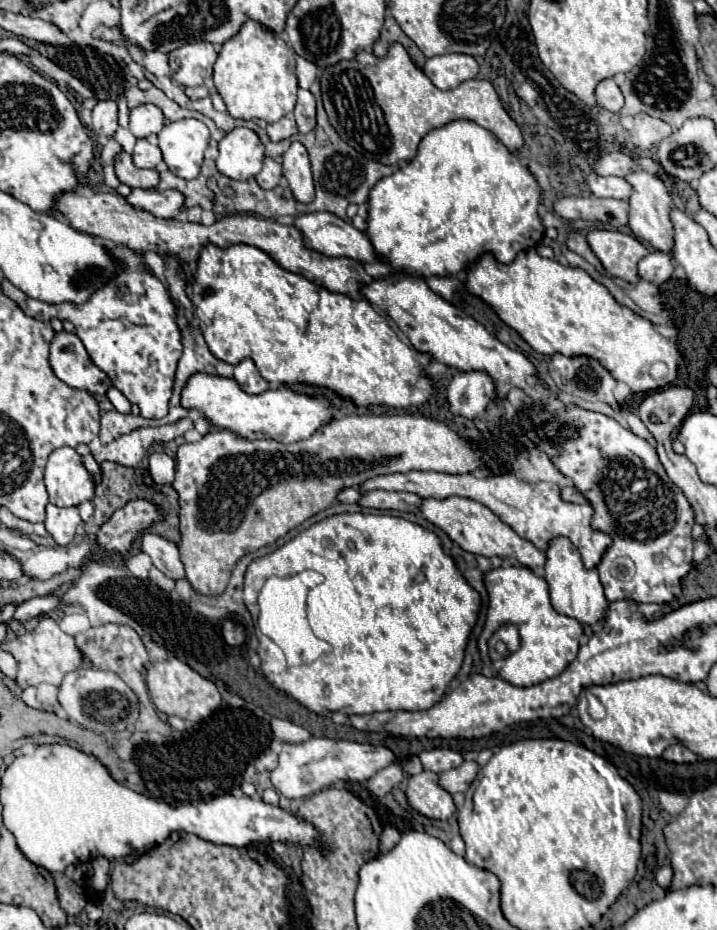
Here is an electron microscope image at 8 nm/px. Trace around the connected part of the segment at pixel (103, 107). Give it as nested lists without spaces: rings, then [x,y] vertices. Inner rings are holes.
[[[98,101],[92,109],[92,131],[98,137],[112,137],[118,129],[118,107],[114,101]]]

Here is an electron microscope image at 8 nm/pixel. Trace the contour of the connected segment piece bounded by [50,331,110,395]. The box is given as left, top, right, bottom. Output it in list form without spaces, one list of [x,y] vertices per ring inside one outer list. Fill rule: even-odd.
[[[56,333],[50,345],[50,365],[54,375],[70,387],[86,389],[92,395],[104,395],[110,387],[106,373],[92,363],[82,341],[74,333]]]

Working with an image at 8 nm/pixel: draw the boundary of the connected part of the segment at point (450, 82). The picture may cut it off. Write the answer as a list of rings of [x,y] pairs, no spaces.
[[[438,55],[426,61],[424,73],[438,89],[446,91],[458,87],[462,81],[474,79],[478,75],[478,63],[470,55]]]

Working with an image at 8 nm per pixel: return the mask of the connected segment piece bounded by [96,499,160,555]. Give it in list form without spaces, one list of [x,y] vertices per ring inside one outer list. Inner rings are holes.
[[[130,501],[126,507],[118,509],[98,531],[98,543],[106,551],[114,553],[128,553],[132,541],[138,537],[140,531],[150,527],[154,521],[160,519],[156,505],[148,501]]]

